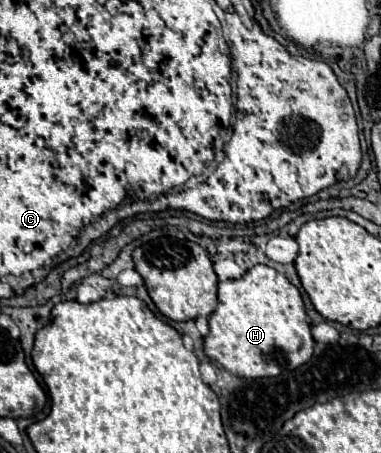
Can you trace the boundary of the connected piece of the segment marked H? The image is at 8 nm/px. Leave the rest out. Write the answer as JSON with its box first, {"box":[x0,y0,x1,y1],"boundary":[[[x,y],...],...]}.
{"box":[204,265,314,377],"boundary":[[[256,265],[240,279],[218,283],[218,307],[210,315],[210,333],[204,339],[204,351],[212,361],[218,361],[236,377],[276,377],[282,371],[292,371],[312,357],[314,339],[306,317],[300,291],[274,267]]]}

